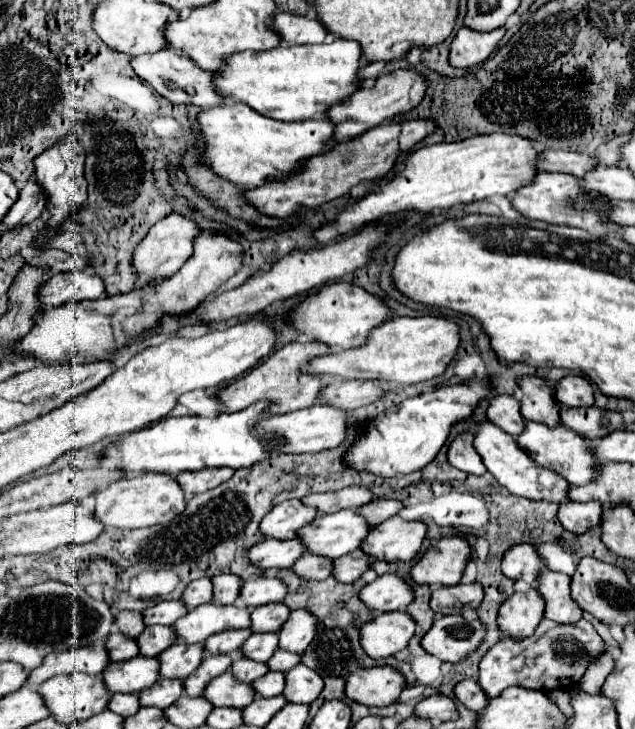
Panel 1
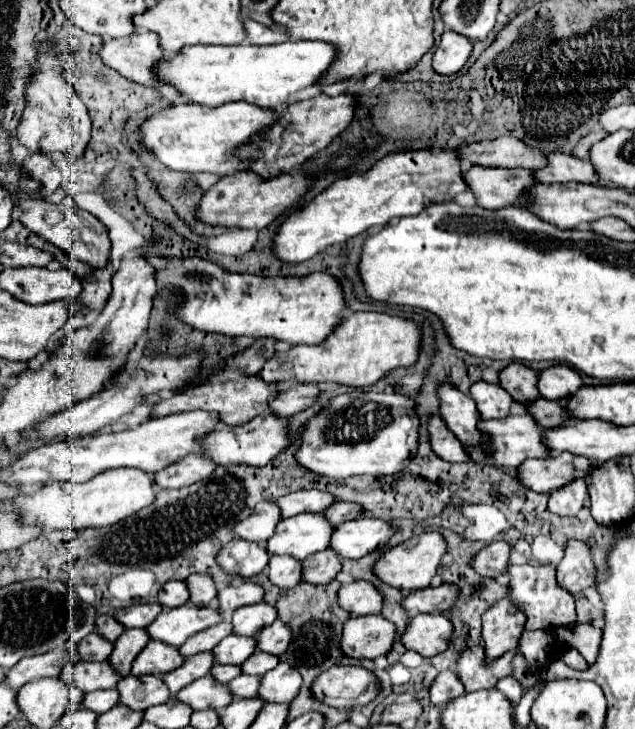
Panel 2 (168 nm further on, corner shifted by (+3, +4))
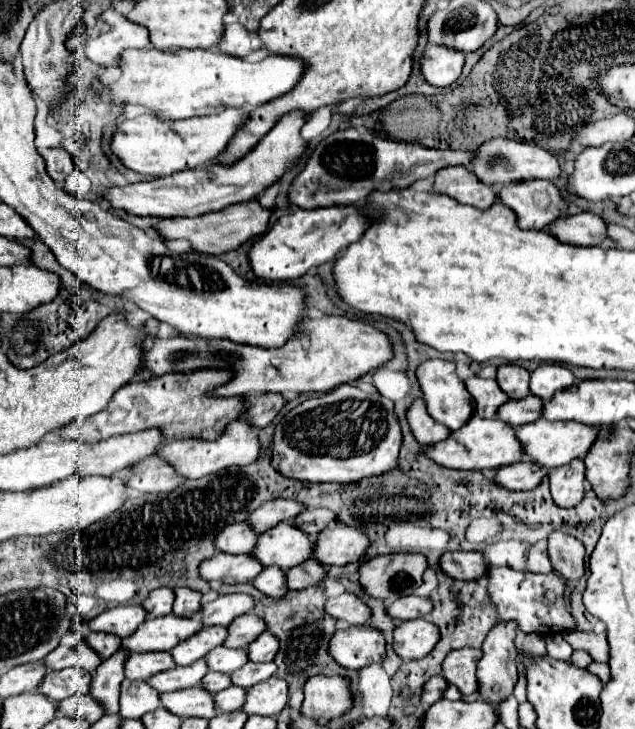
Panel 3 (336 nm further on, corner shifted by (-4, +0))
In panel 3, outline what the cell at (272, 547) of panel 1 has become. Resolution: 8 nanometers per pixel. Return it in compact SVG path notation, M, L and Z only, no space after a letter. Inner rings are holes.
M215 553L199 565L199 575L205 581L221 581L221 583L247 583L251 581L263 567L257 561L249 561L247 555L229 557L227 553Z

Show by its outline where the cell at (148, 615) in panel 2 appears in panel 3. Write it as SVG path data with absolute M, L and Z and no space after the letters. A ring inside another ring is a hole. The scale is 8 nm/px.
M115 607L93 617L87 627L91 631L129 637L129 633L133 633L141 625L141 621L145 621L145 611L141 607Z

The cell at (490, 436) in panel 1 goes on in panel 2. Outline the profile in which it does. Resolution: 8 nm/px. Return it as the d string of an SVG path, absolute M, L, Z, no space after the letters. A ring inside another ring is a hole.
M442 385L438 389L440 397L440 415L446 421L448 429L458 437L462 445L490 445L490 437L478 429L480 415L474 405L474 399L466 393L460 393L452 385Z

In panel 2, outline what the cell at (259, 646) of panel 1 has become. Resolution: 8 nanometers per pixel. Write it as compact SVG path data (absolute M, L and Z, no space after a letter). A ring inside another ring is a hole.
M236 633L222 639L212 649L216 663L224 663L224 665L242 665L254 651L256 651L256 639L246 635L242 637Z

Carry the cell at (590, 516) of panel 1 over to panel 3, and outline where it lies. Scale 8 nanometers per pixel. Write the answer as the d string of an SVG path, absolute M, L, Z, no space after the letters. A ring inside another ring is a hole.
M581 459L571 461L561 469L549 471L549 487L553 501L559 507L573 507L585 493L585 465Z

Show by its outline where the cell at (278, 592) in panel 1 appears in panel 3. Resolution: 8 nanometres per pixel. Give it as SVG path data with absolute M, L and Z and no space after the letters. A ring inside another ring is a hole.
M219 595L215 601L201 607L203 625L227 627L235 617L253 611L253 599L249 595Z

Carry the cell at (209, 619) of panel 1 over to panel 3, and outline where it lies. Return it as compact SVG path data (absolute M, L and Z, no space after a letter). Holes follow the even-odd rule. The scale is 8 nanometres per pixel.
M155 617L145 619L133 635L121 639L121 649L127 653L145 653L145 651L169 651L177 641L191 637L201 629L199 619L185 619L185 617Z

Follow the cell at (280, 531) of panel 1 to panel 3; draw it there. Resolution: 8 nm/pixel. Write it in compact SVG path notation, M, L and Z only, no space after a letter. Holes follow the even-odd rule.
M233 523L221 529L221 533L215 537L213 545L221 553L229 555L239 555L239 553L249 553L253 549L253 541L257 541L257 533L249 529L245 523Z

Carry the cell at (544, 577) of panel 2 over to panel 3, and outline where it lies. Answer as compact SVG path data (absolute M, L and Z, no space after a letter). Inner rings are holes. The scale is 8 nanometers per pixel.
M487 567L487 593L503 621L515 621L523 633L541 633L543 637L565 633L575 627L571 613L563 601L565 585L557 573L525 573L511 567Z

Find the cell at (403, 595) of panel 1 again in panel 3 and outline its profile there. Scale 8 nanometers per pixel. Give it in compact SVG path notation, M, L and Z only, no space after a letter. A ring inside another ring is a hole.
M343 593L339 597L329 599L325 603L325 611L337 621L347 621L349 625L357 625L357 627L367 625L371 619L369 607L351 593Z

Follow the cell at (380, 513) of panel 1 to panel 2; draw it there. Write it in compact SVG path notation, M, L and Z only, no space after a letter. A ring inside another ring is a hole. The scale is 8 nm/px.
M338 501L332 505L332 509L326 509L324 513L326 513L326 517L330 517L330 521L334 521L334 525L342 525L346 521L358 519L364 513L364 509L358 503Z

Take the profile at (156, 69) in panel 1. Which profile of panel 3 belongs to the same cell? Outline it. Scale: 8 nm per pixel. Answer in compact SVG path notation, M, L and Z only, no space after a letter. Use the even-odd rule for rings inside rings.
M107 9L105 13L101 13L95 19L93 27L87 27L87 25L79 23L77 29L71 33L71 37L67 41L67 49L71 49L77 55L83 55L85 59L89 59L89 61L93 61L101 67L107 67L107 65L117 65L119 55L121 55L123 49L131 49L131 47L133 49L143 49L143 47L147 47L147 43L149 43L147 33L149 33L147 29L137 27L127 17L123 17L119 11Z

